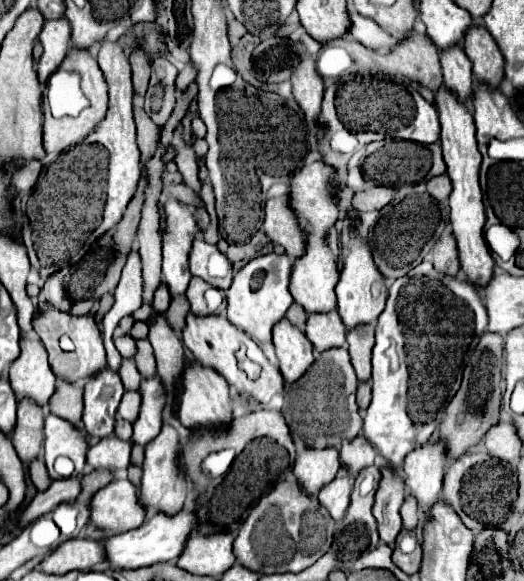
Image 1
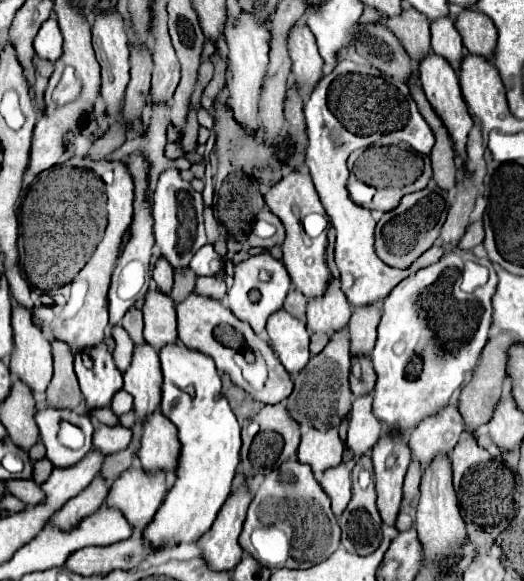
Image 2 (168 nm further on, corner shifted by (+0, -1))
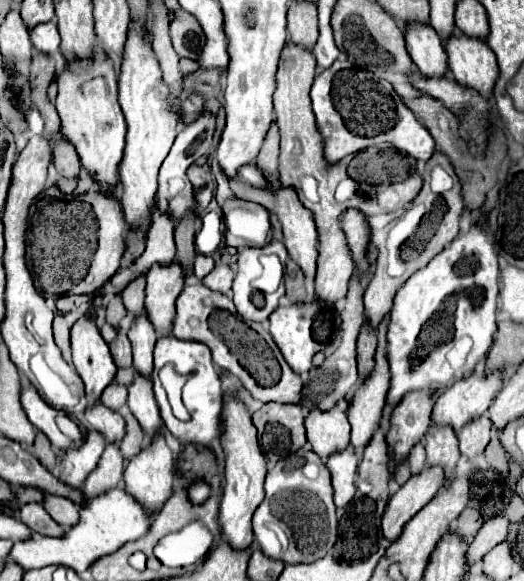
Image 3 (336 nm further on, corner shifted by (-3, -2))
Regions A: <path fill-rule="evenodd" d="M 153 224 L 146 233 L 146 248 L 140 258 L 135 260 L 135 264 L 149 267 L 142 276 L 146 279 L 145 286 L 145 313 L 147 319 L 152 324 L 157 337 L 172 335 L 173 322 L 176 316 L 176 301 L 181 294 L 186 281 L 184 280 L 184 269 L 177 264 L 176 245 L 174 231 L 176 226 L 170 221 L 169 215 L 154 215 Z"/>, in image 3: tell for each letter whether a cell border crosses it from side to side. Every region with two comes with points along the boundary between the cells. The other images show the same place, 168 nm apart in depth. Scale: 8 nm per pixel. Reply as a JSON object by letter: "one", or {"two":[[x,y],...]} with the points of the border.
{"A":{"two":[[174,260],[167,266],[160,264],[148,266]]}}

